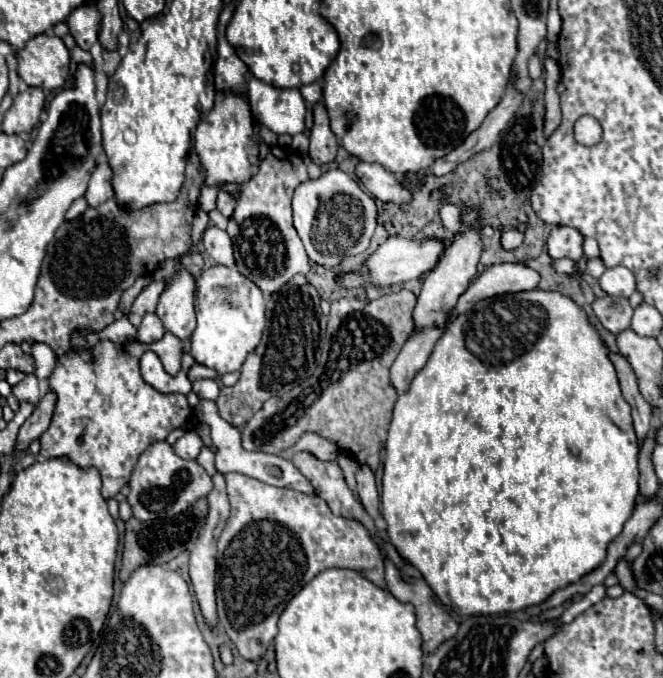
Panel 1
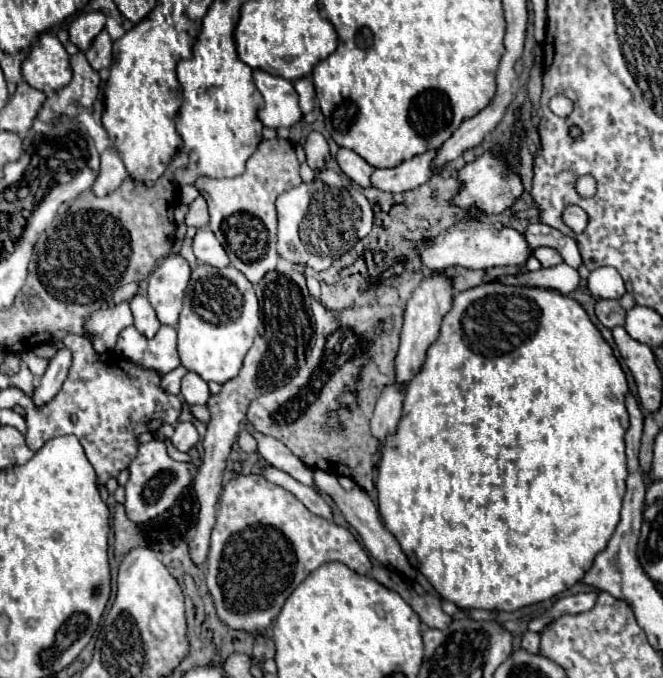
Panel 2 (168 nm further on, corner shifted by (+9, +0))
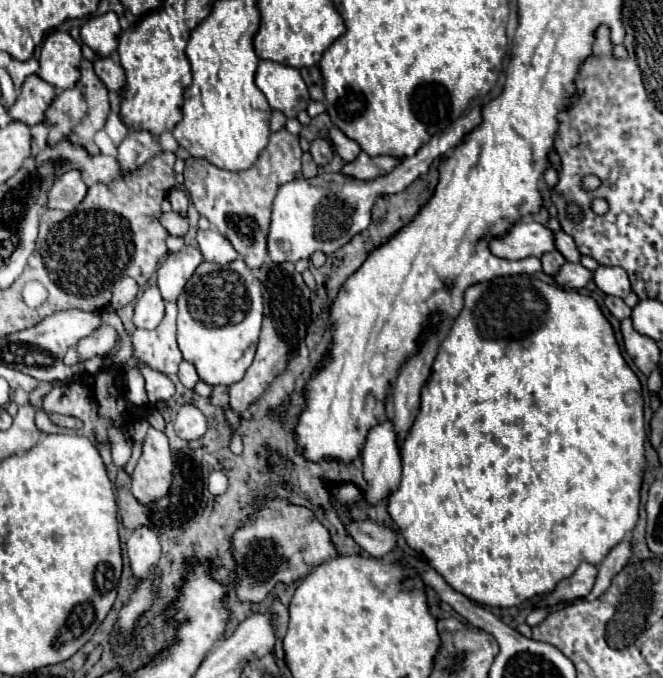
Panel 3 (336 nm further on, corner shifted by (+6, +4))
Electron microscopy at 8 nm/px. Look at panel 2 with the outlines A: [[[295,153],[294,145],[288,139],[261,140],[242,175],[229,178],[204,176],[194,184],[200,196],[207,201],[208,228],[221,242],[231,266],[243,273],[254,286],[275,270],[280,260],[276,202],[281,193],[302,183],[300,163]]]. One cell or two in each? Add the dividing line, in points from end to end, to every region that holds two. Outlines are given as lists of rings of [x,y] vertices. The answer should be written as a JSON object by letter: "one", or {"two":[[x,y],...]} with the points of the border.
{"A":"one"}

